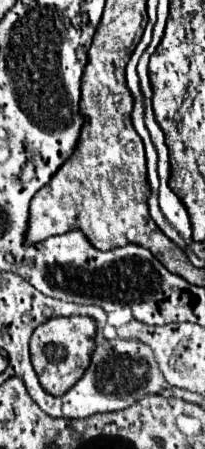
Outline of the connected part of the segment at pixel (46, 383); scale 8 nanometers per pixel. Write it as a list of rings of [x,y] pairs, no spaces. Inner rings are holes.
[[[52,317],[34,329],[30,341],[32,365],[38,373],[40,385],[50,395],[64,395],[78,383],[92,361],[92,353],[96,349],[94,339],[96,323],[92,321],[92,317]]]

